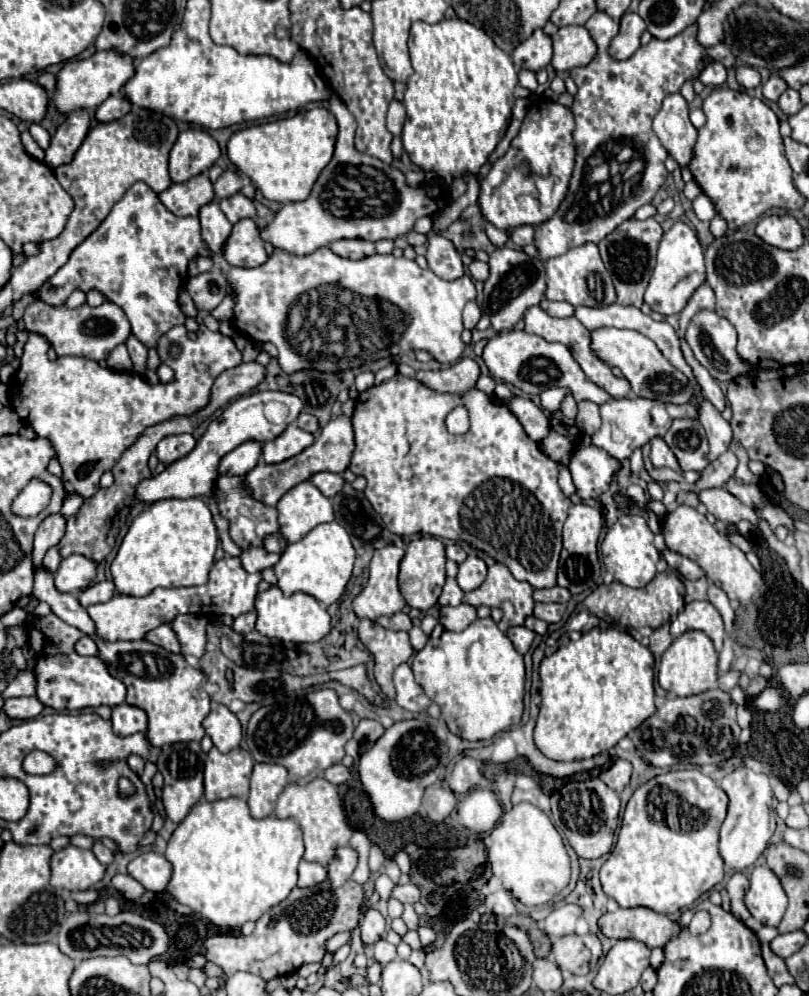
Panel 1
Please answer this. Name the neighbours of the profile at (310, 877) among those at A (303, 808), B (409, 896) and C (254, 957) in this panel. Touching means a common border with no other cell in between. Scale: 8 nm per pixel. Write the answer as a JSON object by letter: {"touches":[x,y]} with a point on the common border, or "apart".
{"A":{"touches":[314,862]},"B":"apart","C":{"touches":[311,886]}}

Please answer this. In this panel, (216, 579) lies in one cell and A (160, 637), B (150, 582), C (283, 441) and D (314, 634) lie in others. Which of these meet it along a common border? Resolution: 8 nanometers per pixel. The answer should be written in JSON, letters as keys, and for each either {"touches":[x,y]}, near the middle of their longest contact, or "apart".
{"A":{"touches":[154,627]},"B":{"touches":[168,587]},"C":"apart","D":{"touches":[254,601]}}

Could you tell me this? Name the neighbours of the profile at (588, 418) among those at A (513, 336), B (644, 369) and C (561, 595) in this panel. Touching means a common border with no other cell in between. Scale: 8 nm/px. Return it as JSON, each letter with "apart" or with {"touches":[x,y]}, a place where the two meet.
{"A":{"touches":[590,400]},"B":"apart","C":"apart"}

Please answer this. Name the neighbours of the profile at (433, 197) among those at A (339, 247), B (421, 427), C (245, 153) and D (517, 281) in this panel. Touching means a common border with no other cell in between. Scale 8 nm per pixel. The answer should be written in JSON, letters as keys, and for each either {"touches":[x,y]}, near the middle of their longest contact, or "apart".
{"A":{"touches":[351,238]},"B":"apart","C":{"touches":[325,166]},"D":"apart"}

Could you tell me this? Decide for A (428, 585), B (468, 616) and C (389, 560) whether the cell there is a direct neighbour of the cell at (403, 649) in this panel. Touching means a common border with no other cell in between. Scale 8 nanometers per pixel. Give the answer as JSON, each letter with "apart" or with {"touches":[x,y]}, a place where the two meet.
{"A":"apart","B":"apart","C":{"touches":[367,618]}}

